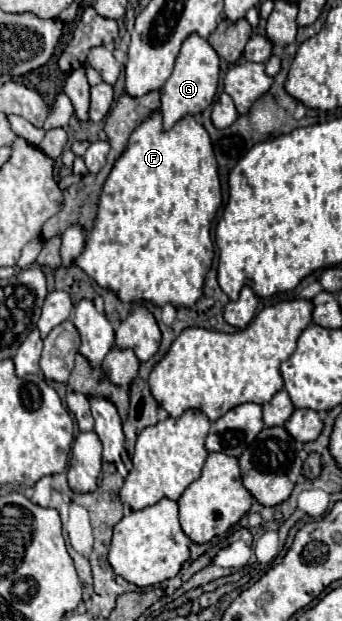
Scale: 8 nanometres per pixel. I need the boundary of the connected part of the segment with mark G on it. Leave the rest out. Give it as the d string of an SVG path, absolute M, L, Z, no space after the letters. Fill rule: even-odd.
M193 33L181 45L179 57L175 61L175 69L161 91L163 131L169 131L185 115L197 115L197 113L205 111L215 99L217 83L219 83L219 57L213 51L213 47L207 43L207 39Z

